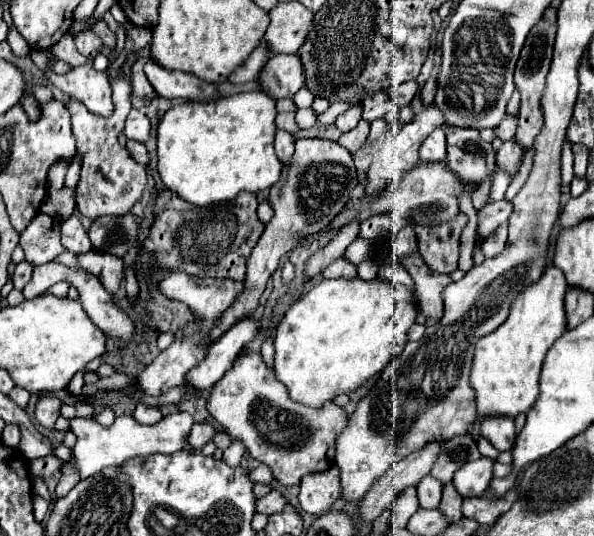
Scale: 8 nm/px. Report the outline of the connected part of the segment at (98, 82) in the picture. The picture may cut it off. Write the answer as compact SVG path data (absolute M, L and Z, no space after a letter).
M84 63L80 67L72 67L64 75L50 75L50 83L62 89L68 97L74 97L86 105L86 109L94 115L108 117L114 111L112 103L112 87L106 73L100 73L92 67L92 63Z

